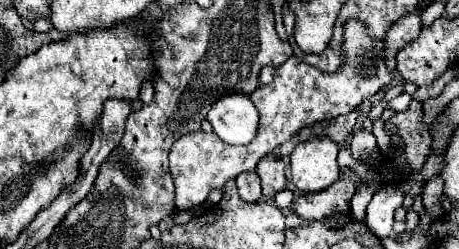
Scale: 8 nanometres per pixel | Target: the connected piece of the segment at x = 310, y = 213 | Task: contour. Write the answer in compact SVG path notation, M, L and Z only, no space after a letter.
M351 171L351 175L341 175L335 185L323 189L323 193L301 193L293 201L293 213L303 221L325 219L335 211L349 211L349 203L361 179Z

